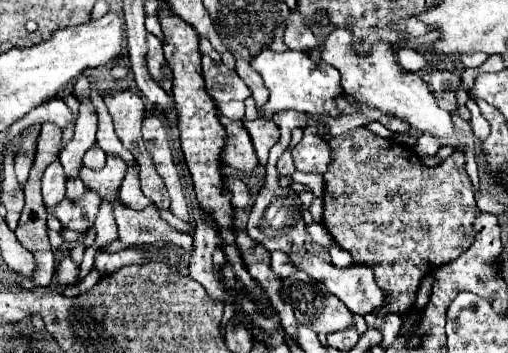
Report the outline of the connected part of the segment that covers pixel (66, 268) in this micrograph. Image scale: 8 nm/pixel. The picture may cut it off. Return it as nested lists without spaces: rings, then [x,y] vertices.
[[[63,258],[63,262],[57,266],[55,280],[59,284],[73,284],[77,282],[77,276],[79,276],[79,266],[71,258]]]

